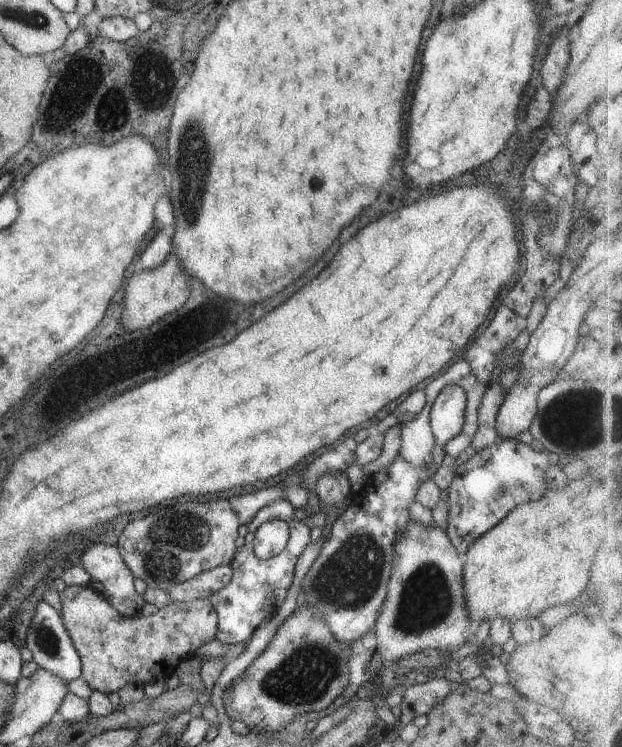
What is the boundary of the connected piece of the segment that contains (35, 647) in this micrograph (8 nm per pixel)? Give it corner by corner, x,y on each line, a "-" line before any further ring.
38,602
36,612
27,630
26,647
33,654
33,661
52,674
71,682
81,676
81,658
65,629
61,613
55,611
46,602

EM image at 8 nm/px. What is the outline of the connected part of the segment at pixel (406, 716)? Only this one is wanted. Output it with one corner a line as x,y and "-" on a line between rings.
444,677
408,687
402,702
403,714
397,724
398,730
404,728
404,724
412,722
416,716
426,715
454,688
455,684

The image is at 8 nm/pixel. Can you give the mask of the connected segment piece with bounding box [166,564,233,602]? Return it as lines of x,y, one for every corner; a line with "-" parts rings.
217,566
203,572
180,584
166,588
170,601
186,602
196,599
208,599
219,590
222,590
233,577
232,567

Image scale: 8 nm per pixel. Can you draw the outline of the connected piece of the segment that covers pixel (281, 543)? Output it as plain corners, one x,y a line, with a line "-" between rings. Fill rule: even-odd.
282,519
262,523
254,533
253,551
259,559
271,559
286,548
289,524

